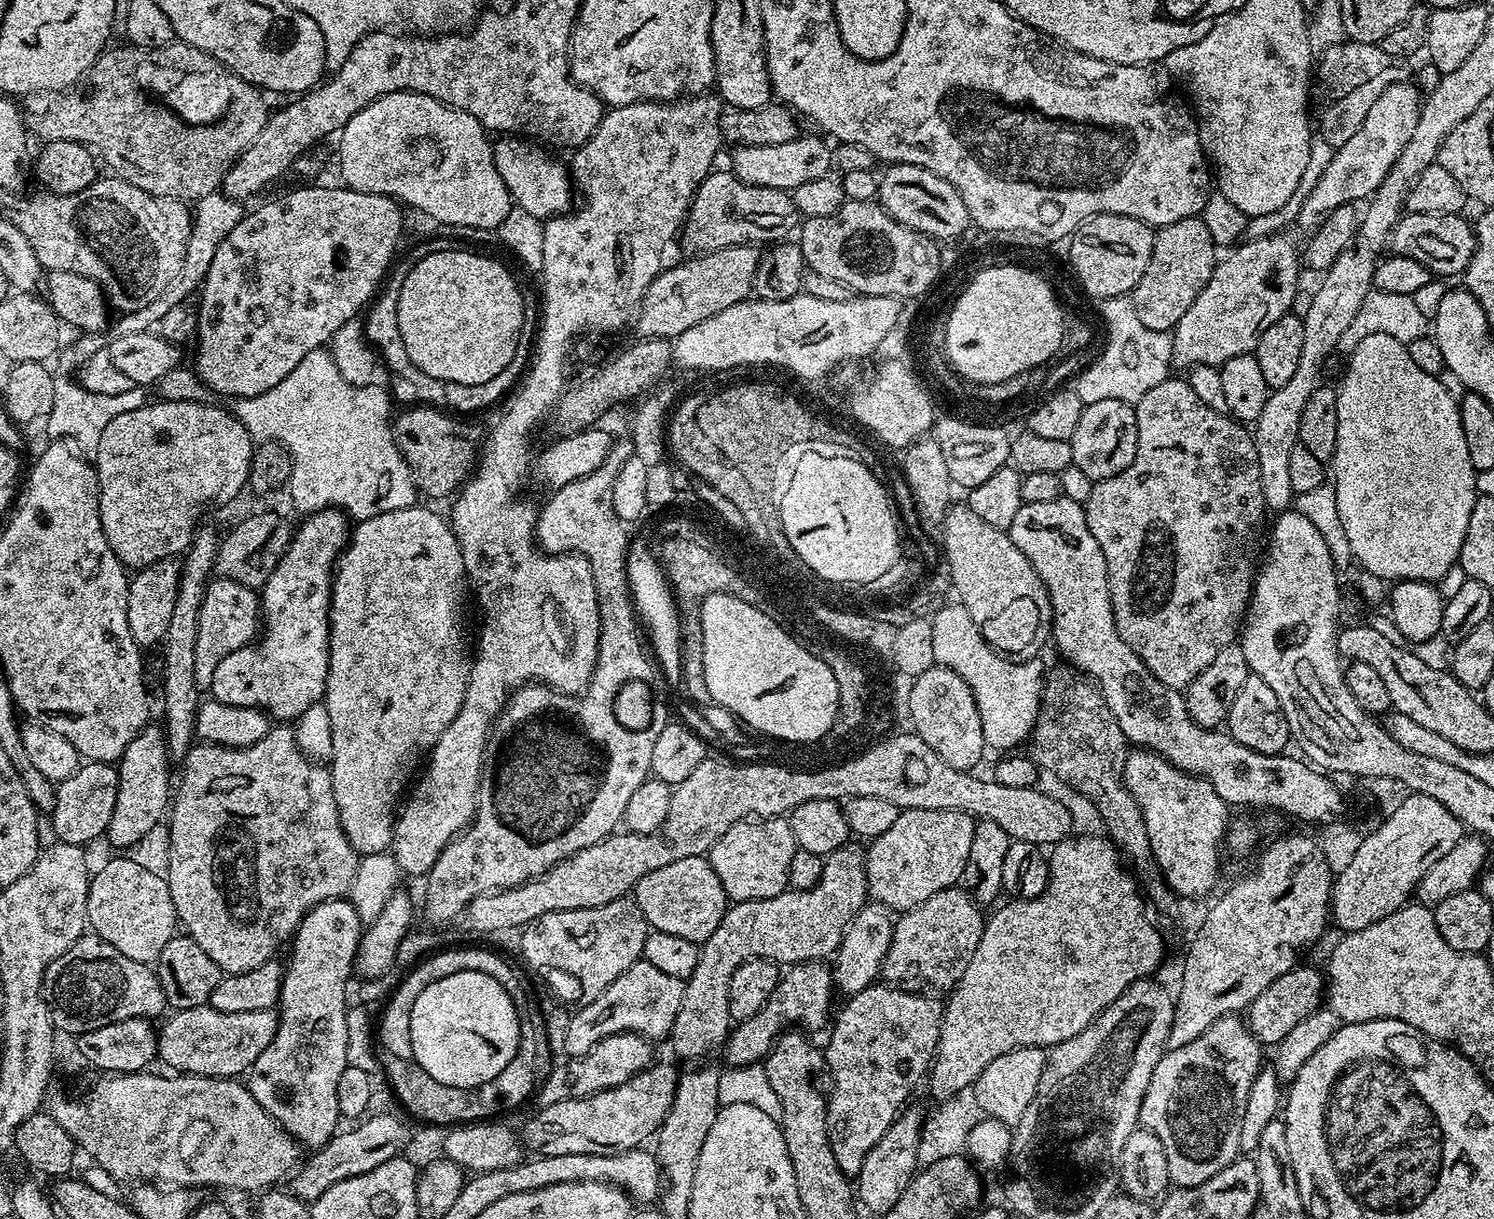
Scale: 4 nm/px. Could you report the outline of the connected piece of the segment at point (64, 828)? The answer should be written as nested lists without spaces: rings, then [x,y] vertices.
[[[84,762],[70,778],[55,785],[56,801],[50,813],[54,832],[59,843],[88,846],[91,840],[105,835],[110,826],[110,814],[114,814],[114,802],[118,802],[118,774],[108,762]]]

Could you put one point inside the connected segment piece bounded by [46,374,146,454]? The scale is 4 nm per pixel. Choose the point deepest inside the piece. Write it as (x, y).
(78, 416)

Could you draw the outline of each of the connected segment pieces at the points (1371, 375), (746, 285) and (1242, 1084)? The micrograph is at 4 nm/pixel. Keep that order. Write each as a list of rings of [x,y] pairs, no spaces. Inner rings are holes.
[[[1369,334],[1367,338],[1362,338],[1362,342],[1358,342],[1358,346],[1352,353],[1350,353],[1347,360],[1348,369],[1345,370],[1344,381],[1342,381],[1341,384],[1338,384],[1338,391],[1336,393],[1336,397],[1338,398],[1338,442],[1336,443],[1336,449],[1334,450],[1334,454],[1330,461],[1330,476],[1334,481],[1336,497],[1338,498],[1338,515],[1342,518],[1342,527],[1346,529],[1346,539],[1350,542],[1353,561],[1355,561],[1357,565],[1360,564],[1359,567],[1363,569],[1363,571],[1374,574],[1378,578],[1385,580],[1385,582],[1397,582],[1403,580],[1439,582],[1438,580],[1442,579],[1451,568],[1455,569],[1457,567],[1460,559],[1460,551],[1462,550],[1462,542],[1466,538],[1466,526],[1470,526],[1470,514],[1474,510],[1474,502],[1478,495],[1476,491],[1477,472],[1471,466],[1469,451],[1466,448],[1466,439],[1462,430],[1462,422],[1460,421],[1460,406],[1457,397],[1455,396],[1454,398],[1448,393],[1447,386],[1442,382],[1443,379],[1431,376],[1423,371],[1421,367],[1417,367],[1413,359],[1410,358],[1408,345],[1402,343],[1398,338],[1390,338],[1390,334]]]
[[[736,244],[716,252],[693,255],[685,264],[665,267],[650,284],[634,321],[636,336],[668,340],[681,336],[690,326],[714,318],[714,314],[753,295],[761,253],[751,244]]]
[[[1239,1015],[1223,1016],[1194,1042],[1165,1051],[1154,1066],[1150,1086],[1142,1098],[1140,1124],[1152,1131],[1166,1150],[1168,1178],[1175,1187],[1193,1188],[1218,1174],[1241,1155],[1242,1114],[1246,1114],[1246,1098],[1260,1073],[1262,1045]]]

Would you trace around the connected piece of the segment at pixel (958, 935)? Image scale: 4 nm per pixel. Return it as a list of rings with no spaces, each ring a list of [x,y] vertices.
[[[953,886],[938,890],[938,894],[926,898],[926,902],[922,902],[917,908],[903,913],[892,926],[890,950],[886,954],[882,969],[883,979],[889,985],[909,992],[923,993],[925,990],[932,990],[928,988],[955,988],[962,974],[966,974],[966,966],[970,966],[970,958],[974,958],[974,950],[978,950],[978,942],[982,938],[986,916],[980,912],[983,912],[981,905],[963,887]]]

